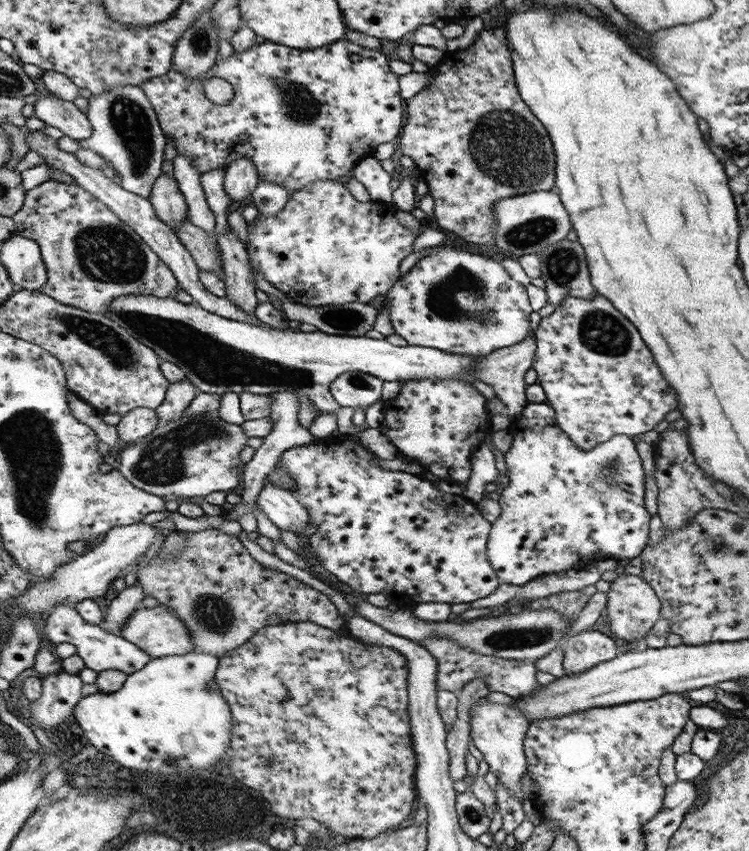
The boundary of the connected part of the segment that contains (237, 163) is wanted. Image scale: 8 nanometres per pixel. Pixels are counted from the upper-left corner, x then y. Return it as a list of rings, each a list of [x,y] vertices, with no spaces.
[[[251,158],[236,159],[225,171],[225,189],[234,202],[248,202],[257,187],[259,176],[256,165]]]

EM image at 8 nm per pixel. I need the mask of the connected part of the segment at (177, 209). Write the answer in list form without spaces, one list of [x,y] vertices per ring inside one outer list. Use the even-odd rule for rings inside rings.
[[[161,172],[154,181],[151,195],[148,199],[152,203],[160,220],[163,220],[176,234],[179,228],[183,226],[183,222],[188,221],[188,204],[174,175]]]

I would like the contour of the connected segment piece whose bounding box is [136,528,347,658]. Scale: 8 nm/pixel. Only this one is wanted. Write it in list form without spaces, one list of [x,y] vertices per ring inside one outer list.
[[[211,528],[198,533],[180,533],[186,537],[183,550],[169,558],[156,554],[140,567],[136,583],[142,585],[145,596],[153,596],[187,624],[197,652],[221,658],[268,626],[271,614],[282,618],[280,624],[313,622],[340,635],[347,632],[346,621],[338,616],[336,606],[327,595],[285,572],[262,566],[238,537]]]

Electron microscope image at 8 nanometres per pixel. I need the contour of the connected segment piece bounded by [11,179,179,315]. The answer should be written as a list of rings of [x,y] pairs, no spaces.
[[[54,179],[39,184],[25,193],[23,205],[11,219],[16,225],[15,234],[35,240],[42,250],[44,265],[47,266],[47,284],[40,292],[55,297],[64,304],[108,315],[110,304],[120,296],[168,298],[178,288],[178,278],[171,272],[170,266],[164,264],[143,237],[103,201],[78,184],[72,185]]]

